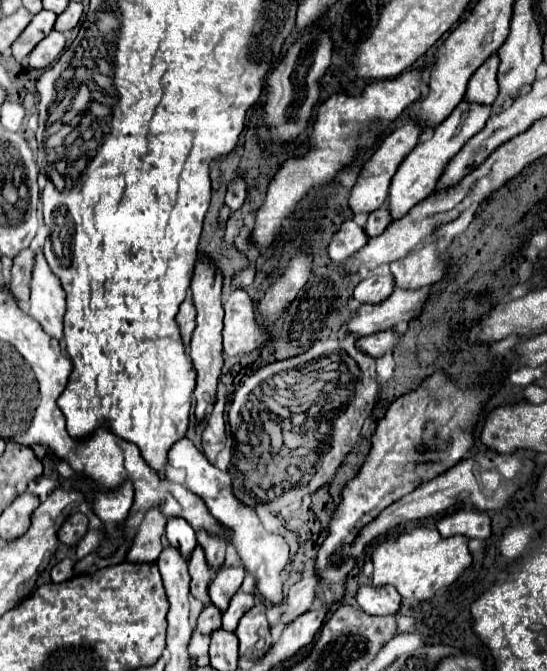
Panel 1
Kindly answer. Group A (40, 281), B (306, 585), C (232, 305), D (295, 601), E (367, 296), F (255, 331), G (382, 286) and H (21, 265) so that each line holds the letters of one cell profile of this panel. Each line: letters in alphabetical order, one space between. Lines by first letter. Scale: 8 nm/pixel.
A
B D
C F
E G
H

